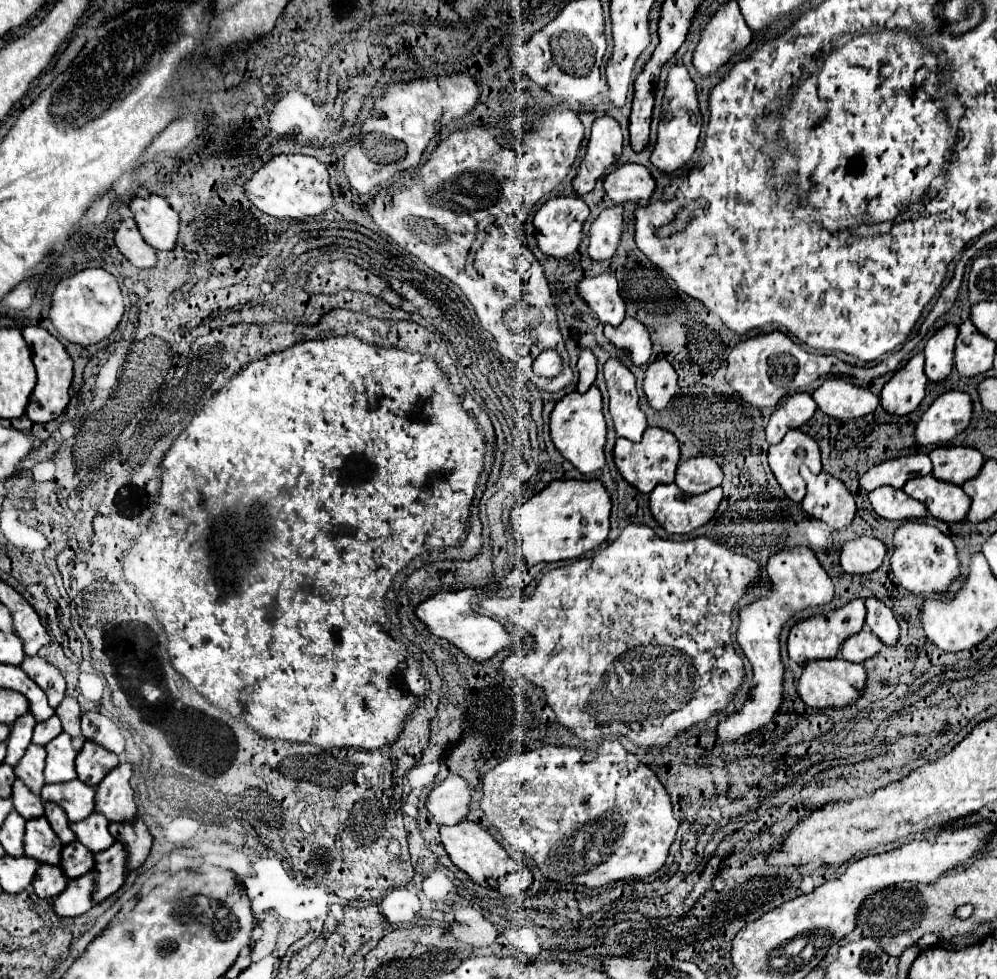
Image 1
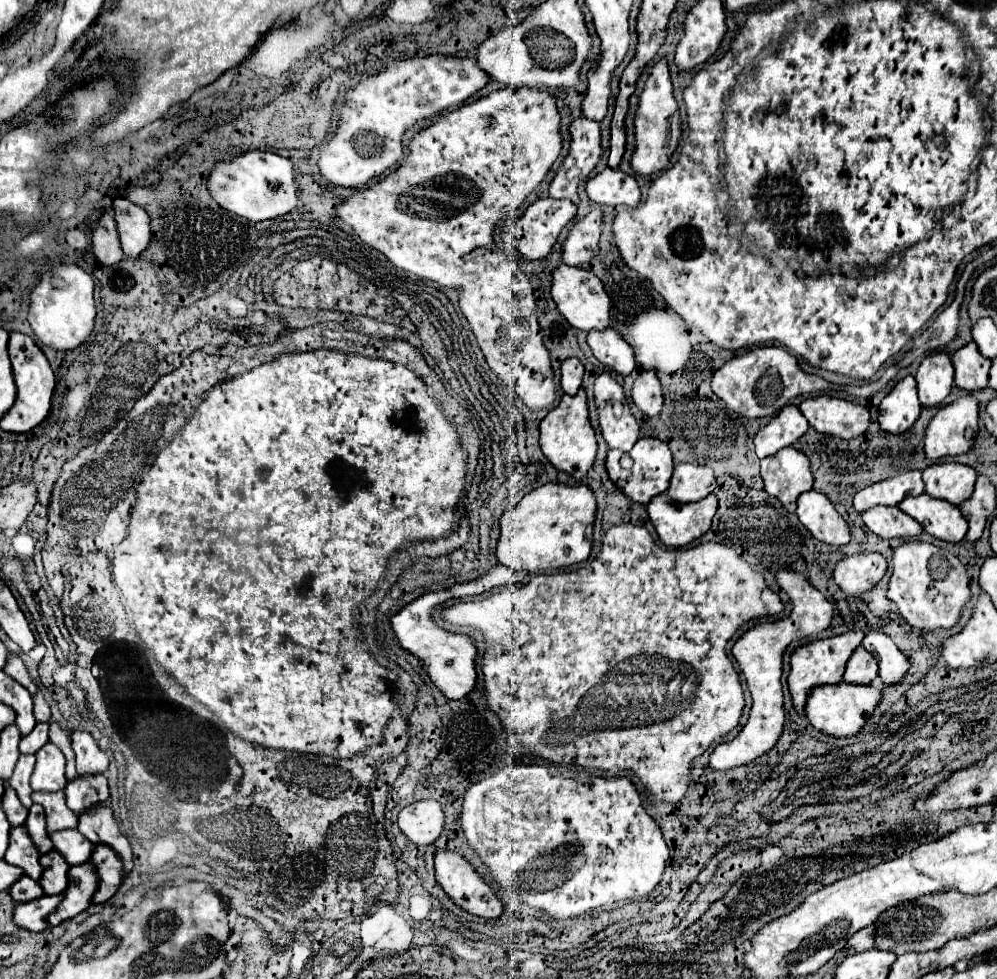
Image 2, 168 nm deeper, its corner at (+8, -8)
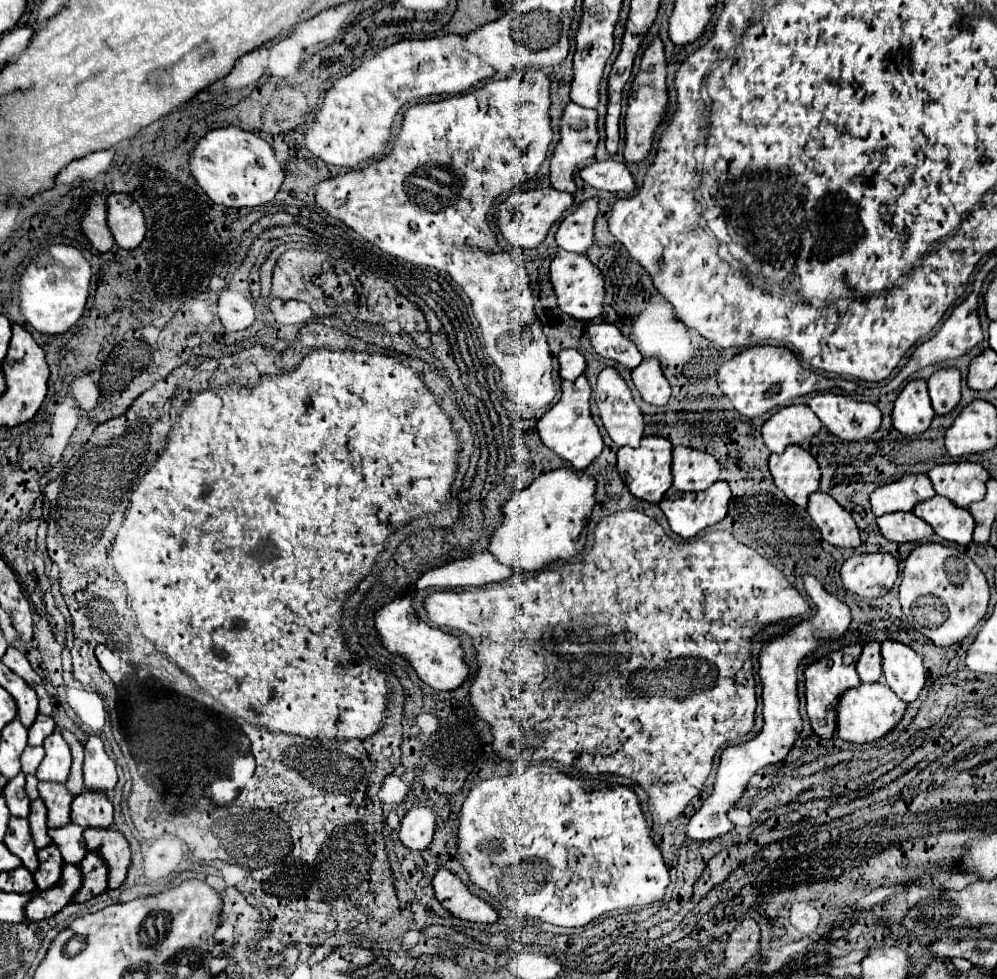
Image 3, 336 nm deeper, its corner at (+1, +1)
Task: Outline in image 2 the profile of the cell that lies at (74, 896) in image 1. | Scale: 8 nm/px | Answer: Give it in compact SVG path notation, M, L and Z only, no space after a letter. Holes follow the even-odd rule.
M44 895L36 901L20 903L12 911L12 919L16 927L26 931L44 931L48 927L46 917L60 905L62 895Z

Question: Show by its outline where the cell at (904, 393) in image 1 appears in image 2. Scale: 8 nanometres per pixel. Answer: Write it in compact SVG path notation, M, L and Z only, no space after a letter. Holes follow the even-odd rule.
M912 375L896 383L896 387L882 399L878 407L878 421L886 433L900 435L908 431L920 417L922 405L918 401L916 381Z

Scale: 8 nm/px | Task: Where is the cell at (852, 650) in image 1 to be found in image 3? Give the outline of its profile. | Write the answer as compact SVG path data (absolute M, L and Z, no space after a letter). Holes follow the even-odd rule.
M867 640L863 652L857 660L857 672L861 682L877 682L881 678L881 656L879 656L879 642Z

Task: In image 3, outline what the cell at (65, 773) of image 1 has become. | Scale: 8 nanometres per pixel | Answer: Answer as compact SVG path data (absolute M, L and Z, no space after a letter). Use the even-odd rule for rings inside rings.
M55 730L45 742L45 758L37 768L37 778L39 780L49 780L49 782L65 782L69 778L69 768L71 768L71 750L59 730Z

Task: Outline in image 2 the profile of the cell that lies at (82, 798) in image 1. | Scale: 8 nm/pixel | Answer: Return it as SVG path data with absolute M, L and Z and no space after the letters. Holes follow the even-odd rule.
M56 791L56 793L32 793L32 801L44 807L48 833L62 831L62 829L72 829L72 827L78 825L78 815L68 809L64 791Z

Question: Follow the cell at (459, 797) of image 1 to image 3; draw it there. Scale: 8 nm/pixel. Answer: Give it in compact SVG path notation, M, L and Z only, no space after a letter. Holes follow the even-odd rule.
M411 806L401 820L399 838L407 848L423 850L431 844L435 832L435 812L429 806Z

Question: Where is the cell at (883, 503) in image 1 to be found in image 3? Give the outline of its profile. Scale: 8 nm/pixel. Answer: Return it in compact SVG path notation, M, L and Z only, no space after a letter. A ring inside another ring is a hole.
M891 512L877 516L877 526L891 542L927 542L933 536L933 528L913 512Z

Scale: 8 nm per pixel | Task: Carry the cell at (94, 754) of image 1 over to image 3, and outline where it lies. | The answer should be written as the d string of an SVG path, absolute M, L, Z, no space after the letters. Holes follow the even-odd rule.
M83 790L71 804L71 822L83 828L107 828L113 822L113 804L105 792Z

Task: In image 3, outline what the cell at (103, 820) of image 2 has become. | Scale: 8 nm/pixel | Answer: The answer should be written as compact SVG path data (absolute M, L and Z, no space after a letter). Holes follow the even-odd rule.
M87 828L85 830L87 848L95 850L111 866L111 888L119 888L127 876L131 864L131 846L123 832L115 828Z

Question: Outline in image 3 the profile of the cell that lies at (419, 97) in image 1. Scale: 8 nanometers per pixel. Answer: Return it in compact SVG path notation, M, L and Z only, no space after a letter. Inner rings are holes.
M459 34L427 40L401 40L383 48L375 58L365 60L357 70L335 82L331 88L333 92L327 92L313 126L305 132L305 144L327 164L355 168L383 152L391 138L395 116L407 102L433 94L461 94L491 76L495 76L495 68L465 50Z

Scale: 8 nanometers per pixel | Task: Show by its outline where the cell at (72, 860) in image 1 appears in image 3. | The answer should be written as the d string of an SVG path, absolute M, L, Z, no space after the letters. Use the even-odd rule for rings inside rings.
M55 844L39 850L39 870L35 876L35 882L37 882L37 888L39 890L47 890L47 888L53 888L59 878L61 878L61 870L63 870L63 858L61 858L61 852Z

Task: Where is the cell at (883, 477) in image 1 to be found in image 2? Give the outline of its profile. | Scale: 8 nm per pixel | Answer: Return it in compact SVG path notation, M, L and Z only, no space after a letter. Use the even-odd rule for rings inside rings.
M906 471L892 479L874 483L854 495L854 509L858 513L874 507L874 505L898 505L904 497L912 495L918 497L924 493L922 473L920 471Z

